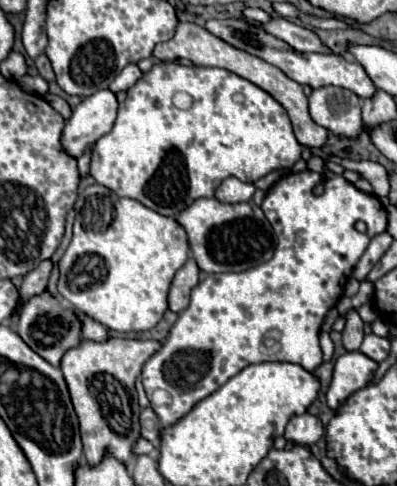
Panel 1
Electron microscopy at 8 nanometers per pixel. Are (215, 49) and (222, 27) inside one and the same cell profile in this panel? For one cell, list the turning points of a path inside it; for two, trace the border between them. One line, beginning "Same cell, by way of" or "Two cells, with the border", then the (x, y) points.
Two cells, with the border (204, 27), (211, 34), (217, 36), (217, 38), (225, 40), (227, 44), (249, 52), (253, 56), (258, 56), (268, 63)

